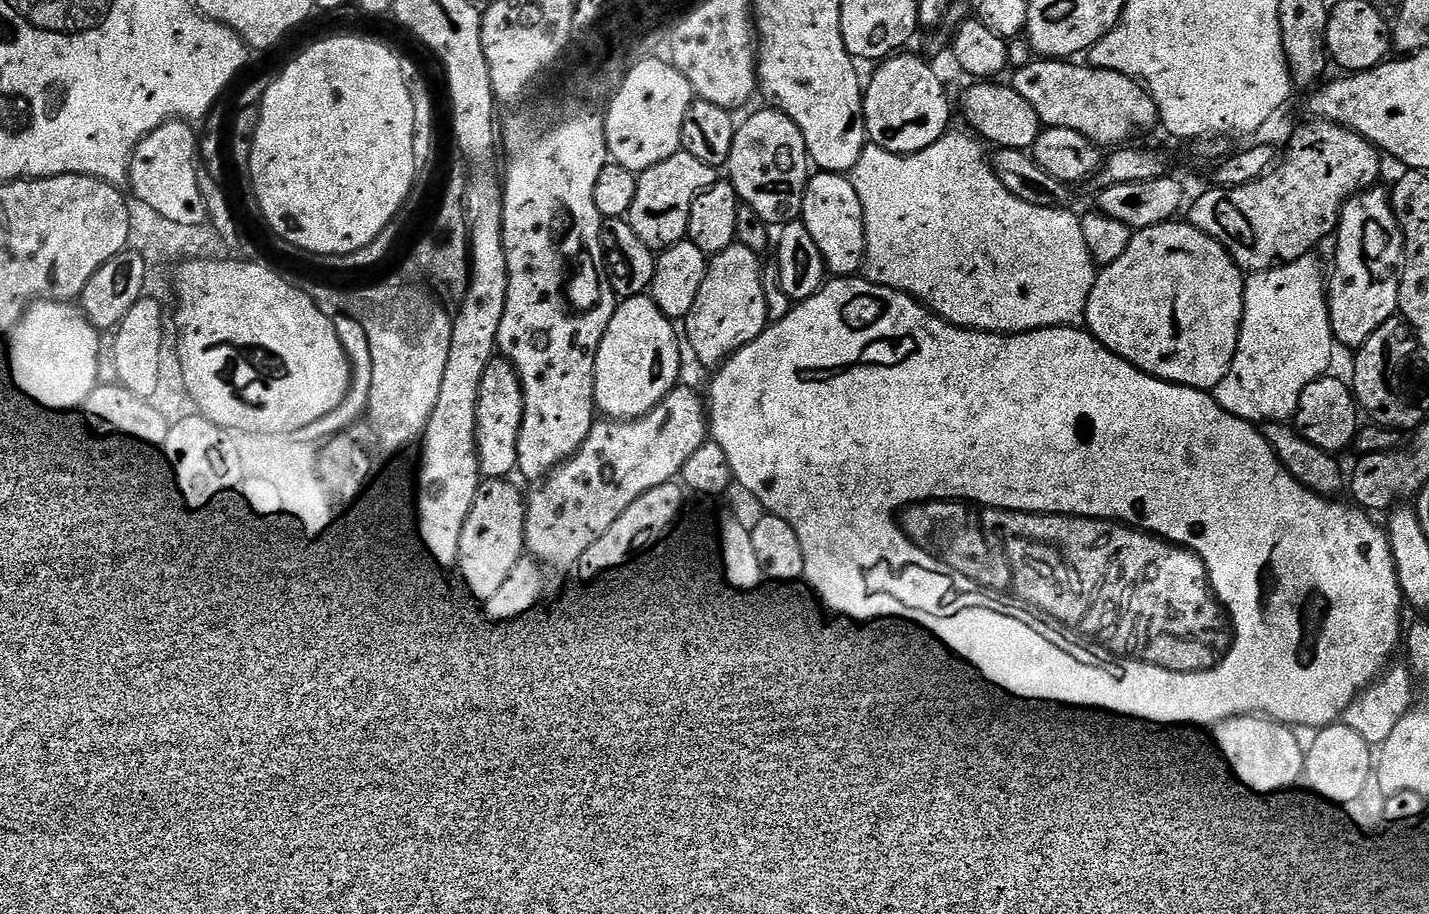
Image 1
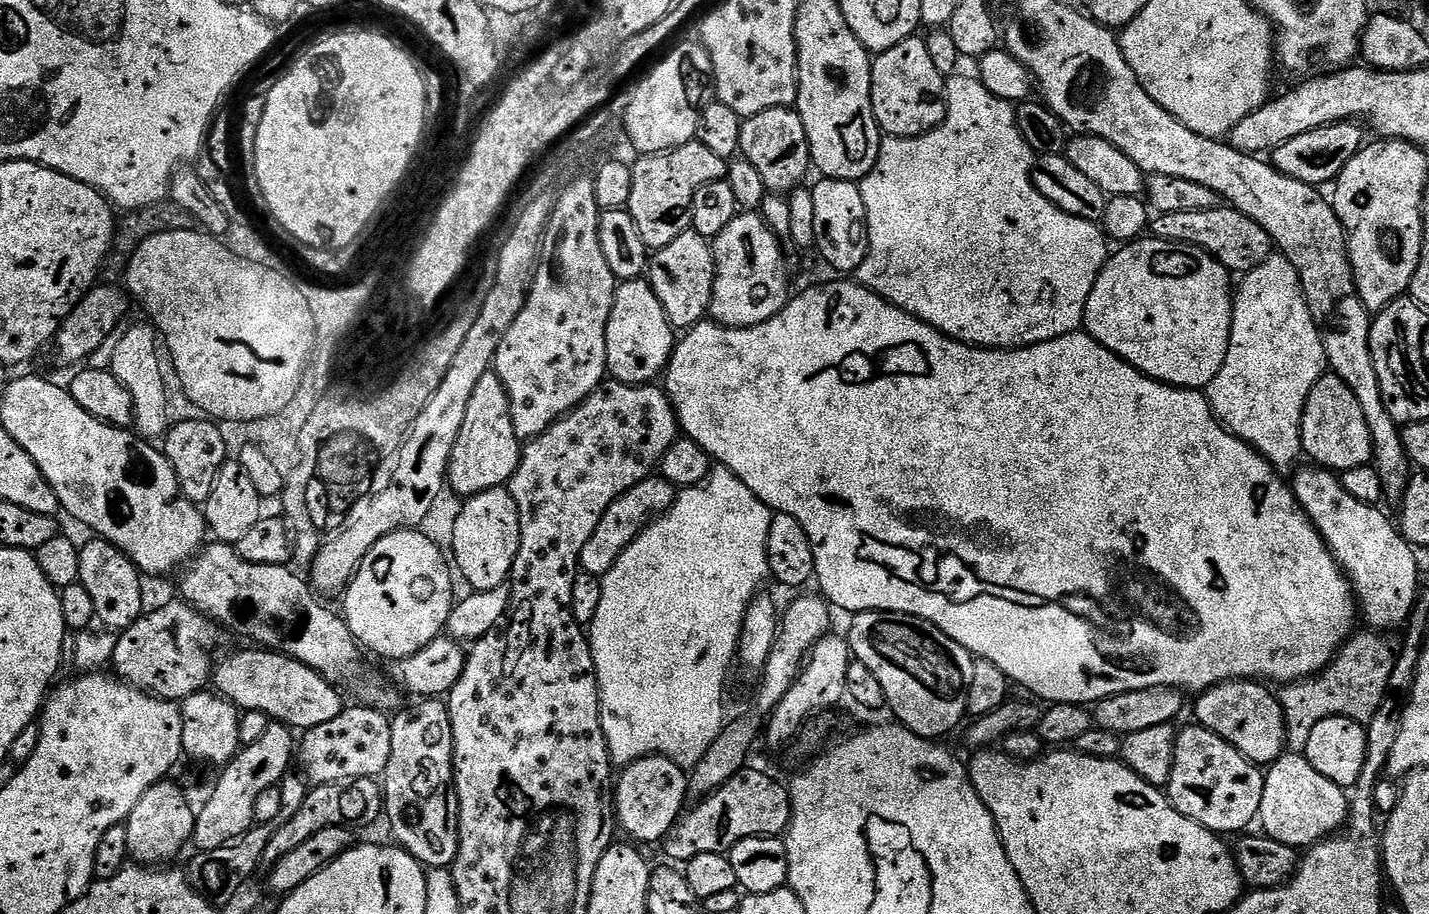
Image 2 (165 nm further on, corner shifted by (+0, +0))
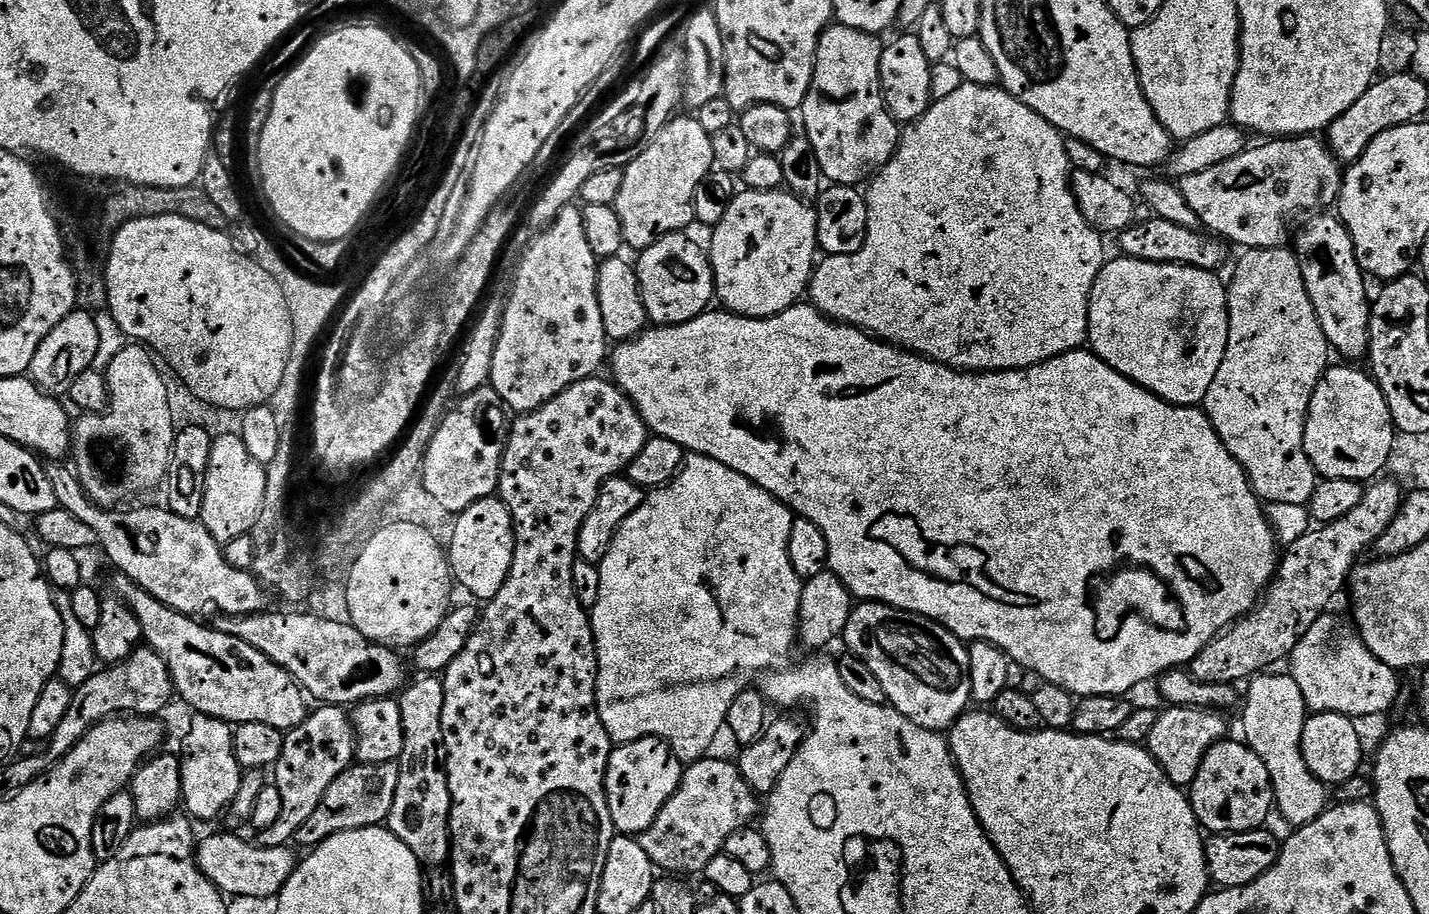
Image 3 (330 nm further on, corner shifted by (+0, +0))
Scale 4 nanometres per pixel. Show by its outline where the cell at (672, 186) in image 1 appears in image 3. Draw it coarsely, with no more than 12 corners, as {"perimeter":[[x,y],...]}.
{"perimeter":[[695,115],[669,120],[624,169],[614,207],[629,249],[696,219],[714,171]]}

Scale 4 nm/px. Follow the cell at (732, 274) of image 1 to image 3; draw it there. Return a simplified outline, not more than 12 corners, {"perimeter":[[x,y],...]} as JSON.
{"perimeter":[[737,191],[711,229],[715,299],[761,320],[807,293],[816,209]]}

